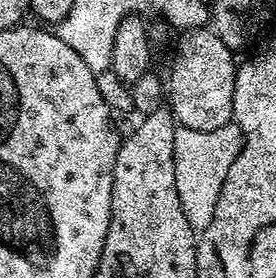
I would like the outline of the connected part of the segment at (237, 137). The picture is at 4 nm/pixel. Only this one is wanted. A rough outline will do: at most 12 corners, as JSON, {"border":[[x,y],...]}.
{"border":[[232,122],[175,130],[175,190],[195,230],[211,226],[242,143]]}

